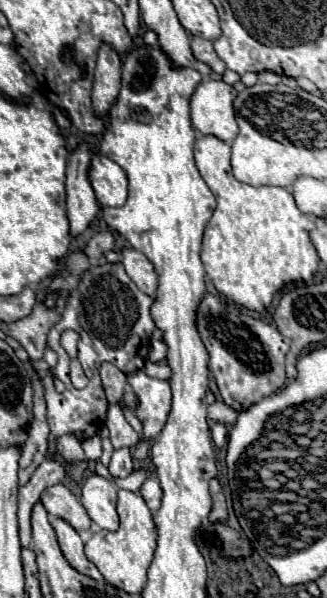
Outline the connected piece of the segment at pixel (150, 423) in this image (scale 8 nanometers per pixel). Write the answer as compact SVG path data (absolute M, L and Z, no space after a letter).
M143 370L127 374L127 382L139 398L135 416L143 422L143 442L137 444L133 458L143 460L149 452L149 442L167 424L167 410L171 410L171 386L167 380L151 378Z

